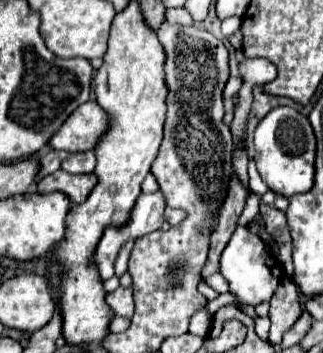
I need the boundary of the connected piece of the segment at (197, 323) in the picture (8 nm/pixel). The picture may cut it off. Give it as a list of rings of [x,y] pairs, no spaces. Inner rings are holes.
[[[201,309],[201,311],[197,311],[195,317],[191,319],[189,333],[197,335],[197,337],[207,337],[209,327],[211,327],[211,315],[209,315],[205,309]]]

